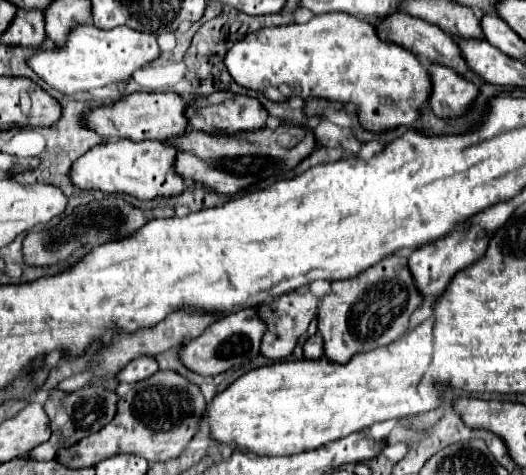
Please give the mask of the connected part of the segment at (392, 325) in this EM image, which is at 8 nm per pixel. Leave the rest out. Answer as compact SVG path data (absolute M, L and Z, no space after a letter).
M389 255L353 279L331 283L329 293L321 299L317 313L317 327L325 341L325 357L335 363L347 363L351 355L385 347L399 339L415 309L423 303L407 257Z

